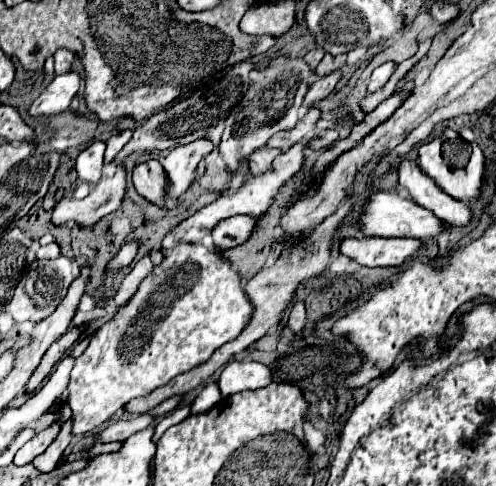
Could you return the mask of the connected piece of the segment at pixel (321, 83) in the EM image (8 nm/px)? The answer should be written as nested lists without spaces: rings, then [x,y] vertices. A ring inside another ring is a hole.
[[[334,71],[334,73],[330,73],[328,77],[322,77],[322,79],[318,79],[316,83],[312,83],[310,89],[308,89],[308,93],[306,93],[304,107],[308,109],[308,107],[312,107],[314,103],[320,103],[322,99],[326,99],[326,97],[334,91],[338,79],[340,79],[340,71]]]

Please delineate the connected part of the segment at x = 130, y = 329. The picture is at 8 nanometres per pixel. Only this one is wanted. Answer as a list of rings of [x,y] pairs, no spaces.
[[[202,243],[178,245],[166,253],[162,265],[154,267],[152,275],[140,283],[134,297],[120,307],[116,317],[98,329],[88,349],[78,357],[68,385],[68,405],[74,413],[74,433],[90,433],[108,421],[110,415],[122,409],[130,399],[146,397],[176,375],[202,365],[210,359],[214,349],[234,341],[252,321],[252,315],[254,305],[244,291],[238,271],[228,259]]]

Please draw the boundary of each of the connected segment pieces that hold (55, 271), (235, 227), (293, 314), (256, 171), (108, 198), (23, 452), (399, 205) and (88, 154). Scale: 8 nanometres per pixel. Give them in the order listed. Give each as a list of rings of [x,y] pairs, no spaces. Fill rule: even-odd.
[[[58,257],[52,261],[34,261],[28,267],[28,273],[24,273],[24,281],[20,281],[20,285],[16,285],[14,297],[12,301],[6,305],[6,313],[10,313],[14,317],[14,321],[40,321],[44,317],[48,317],[58,303],[64,299],[68,285],[74,281],[74,273],[72,273],[72,263],[68,257]]]
[[[236,215],[232,219],[220,221],[220,225],[216,225],[216,229],[212,231],[214,245],[220,249],[236,247],[248,241],[256,227],[258,227],[258,219],[252,215]]]
[[[296,301],[296,303],[292,305],[292,309],[290,309],[288,327],[290,327],[296,335],[302,335],[304,325],[306,325],[306,311],[304,311],[304,303],[302,303],[302,301]]]
[[[260,149],[260,153],[252,155],[250,157],[250,171],[252,171],[252,175],[262,175],[268,169],[272,169],[272,163],[274,163],[274,159],[278,155],[282,155],[280,149]]]
[[[118,167],[114,177],[102,177],[88,197],[80,201],[62,199],[52,213],[54,225],[62,225],[68,221],[74,221],[78,225],[94,225],[102,217],[114,213],[126,195],[126,179],[128,169]]]
[[[54,421],[48,429],[40,431],[32,441],[28,441],[28,443],[16,453],[14,463],[16,463],[16,465],[32,463],[32,461],[34,461],[38,455],[42,455],[42,453],[48,449],[48,445],[58,437],[60,429],[62,429],[62,423],[60,423],[60,421]]]
[[[380,191],[374,193],[364,209],[362,209],[362,233],[370,237],[416,237],[416,239],[430,239],[440,235],[446,229],[446,221],[436,217],[430,209],[424,209],[410,197],[402,197],[398,193]]]
[[[94,141],[92,145],[88,145],[76,159],[76,171],[78,177],[86,183],[96,183],[102,177],[102,169],[104,169],[104,151],[106,151],[106,143],[104,141]]]

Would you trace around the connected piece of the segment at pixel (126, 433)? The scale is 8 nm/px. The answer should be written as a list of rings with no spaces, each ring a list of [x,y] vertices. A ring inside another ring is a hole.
[[[132,415],[132,417],[120,417],[118,421],[110,423],[104,431],[100,431],[100,441],[110,443],[110,441],[126,441],[132,433],[138,433],[140,429],[146,429],[148,425],[156,425],[154,415]]]

